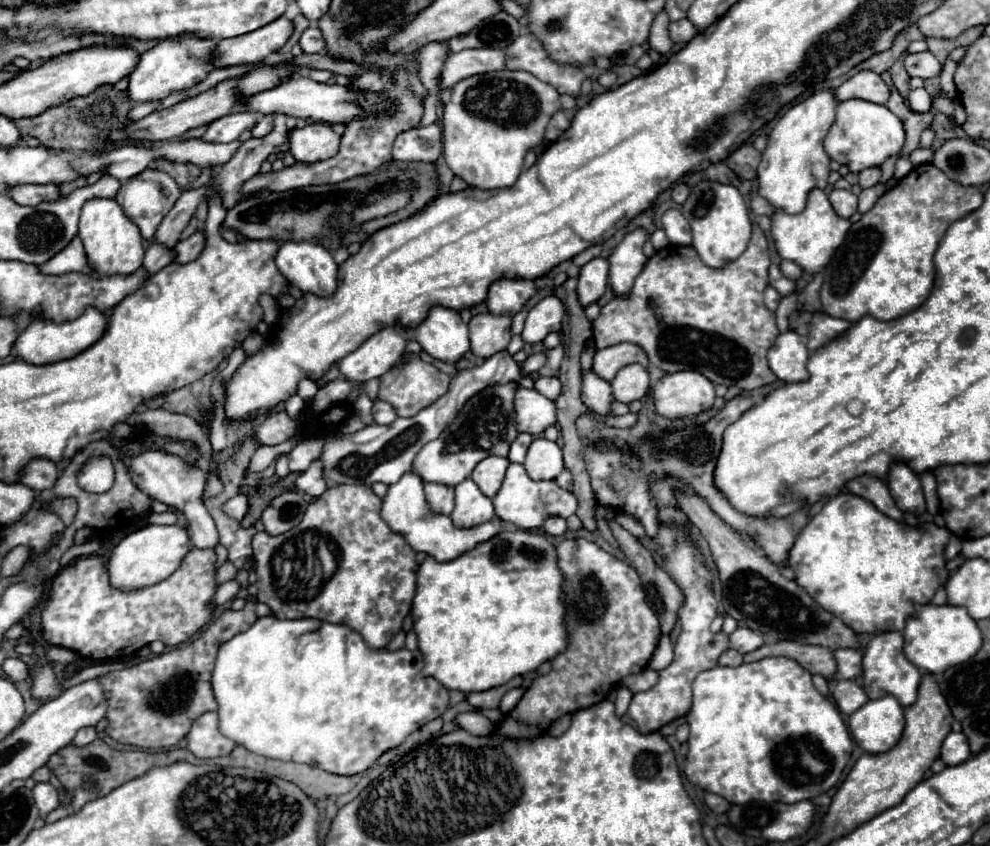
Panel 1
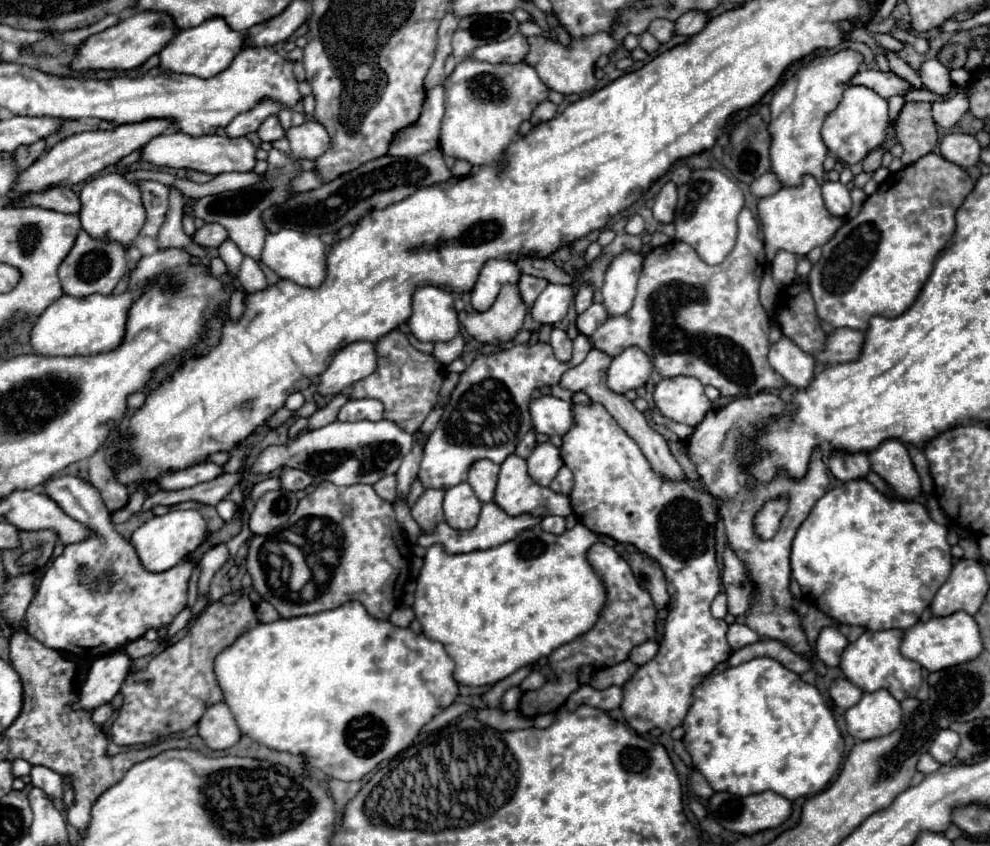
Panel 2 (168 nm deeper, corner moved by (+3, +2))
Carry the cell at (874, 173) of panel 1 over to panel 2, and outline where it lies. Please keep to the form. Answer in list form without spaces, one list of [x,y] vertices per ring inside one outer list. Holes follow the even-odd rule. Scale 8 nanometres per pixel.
[[[875,148],[875,150],[871,150],[871,152],[865,156],[865,160],[863,160],[863,170],[865,170],[865,172],[875,172],[875,170],[881,166],[883,154],[885,154],[885,148]]]

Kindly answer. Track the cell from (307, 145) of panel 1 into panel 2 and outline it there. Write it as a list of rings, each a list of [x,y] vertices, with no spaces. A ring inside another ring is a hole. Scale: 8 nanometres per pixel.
[[[307,120],[301,126],[289,128],[287,130],[287,140],[291,142],[291,154],[295,158],[317,160],[329,148],[327,130],[315,120]]]

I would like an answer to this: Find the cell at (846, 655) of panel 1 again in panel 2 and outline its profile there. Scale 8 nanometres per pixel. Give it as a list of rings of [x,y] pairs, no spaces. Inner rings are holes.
[[[829,626],[829,628],[823,628],[815,640],[815,652],[819,656],[819,660],[823,660],[829,668],[835,668],[839,666],[839,658],[841,658],[841,652],[845,650],[845,646],[849,644],[849,640],[839,634],[837,628]]]

